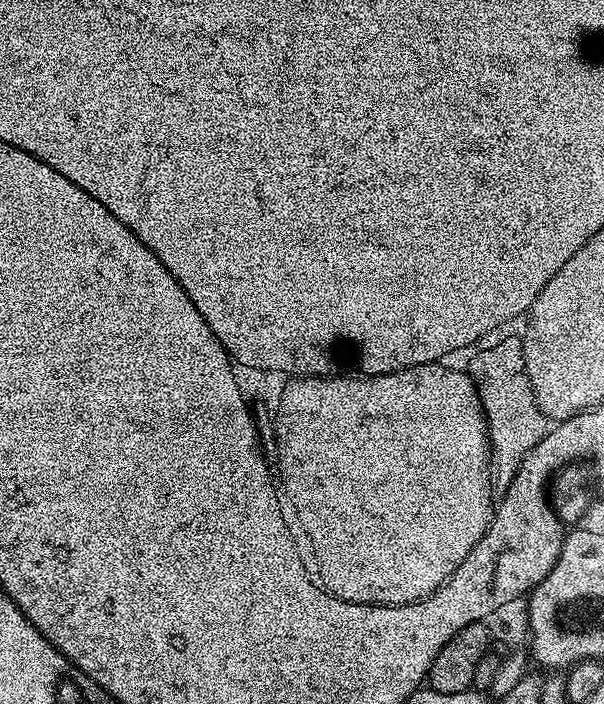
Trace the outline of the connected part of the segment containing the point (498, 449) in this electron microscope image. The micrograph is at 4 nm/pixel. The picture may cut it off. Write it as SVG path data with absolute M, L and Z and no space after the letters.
M492 349L483 352L471 363L472 374L480 388L476 393L486 418L488 441L491 446L492 460L492 495L499 498L510 490L510 482L514 482L514 474L518 474L518 466L522 466L522 458L542 442L547 434L550 421L542 414L538 402L534 398L534 390L528 389L521 371L520 358L512 362L500 360L500 352Z

